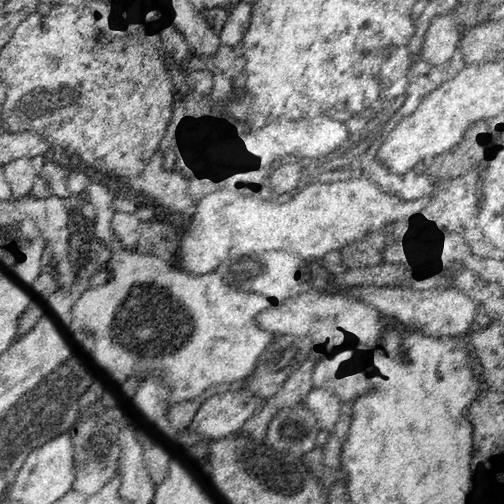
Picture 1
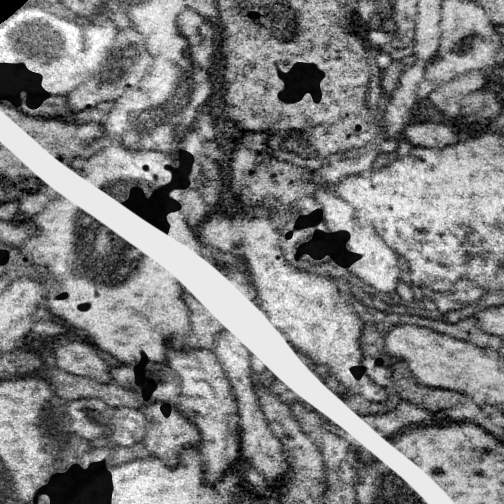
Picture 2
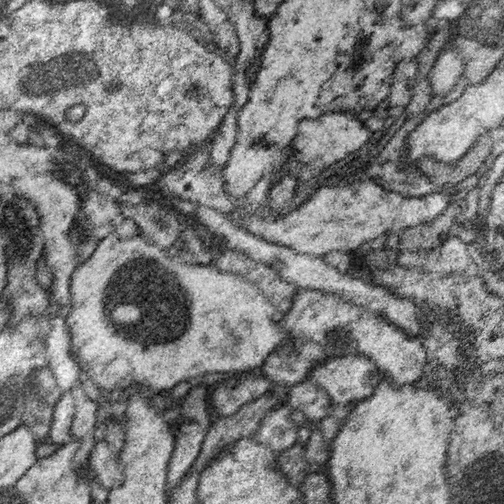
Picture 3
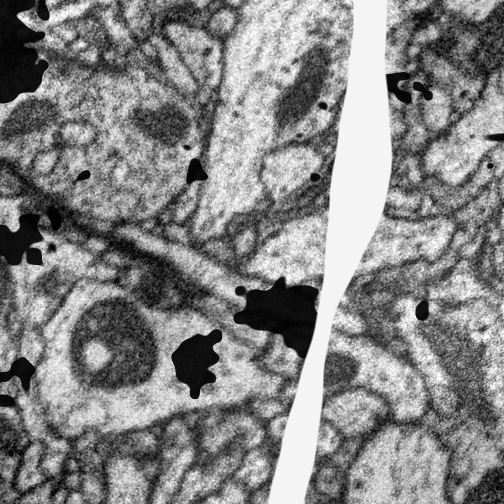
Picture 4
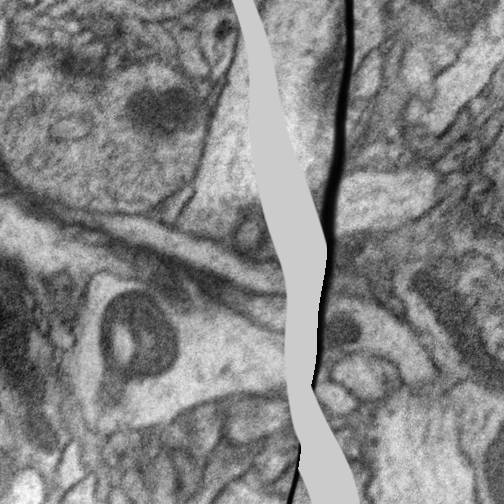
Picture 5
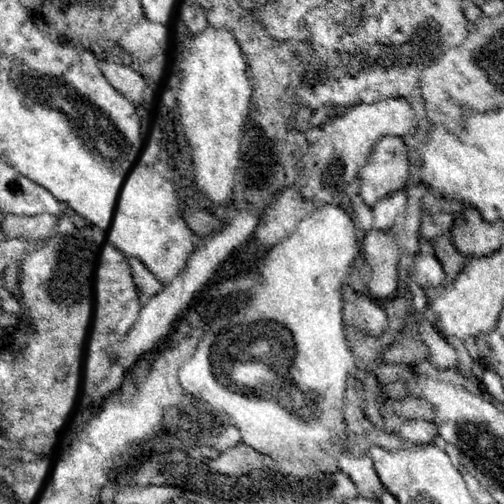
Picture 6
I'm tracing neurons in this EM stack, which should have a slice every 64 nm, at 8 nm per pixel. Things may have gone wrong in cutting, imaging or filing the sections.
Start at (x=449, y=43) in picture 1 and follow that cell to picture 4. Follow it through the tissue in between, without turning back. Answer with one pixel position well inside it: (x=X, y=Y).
(x=436, y=103)

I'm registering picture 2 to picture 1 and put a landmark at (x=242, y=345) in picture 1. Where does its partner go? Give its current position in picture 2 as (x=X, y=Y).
(x=134, y=330)

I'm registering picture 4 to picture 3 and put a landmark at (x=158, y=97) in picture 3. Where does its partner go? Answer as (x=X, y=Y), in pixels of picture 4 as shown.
(x=127, y=139)

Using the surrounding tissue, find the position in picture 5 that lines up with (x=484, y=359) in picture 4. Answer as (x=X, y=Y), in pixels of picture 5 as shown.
(x=480, y=313)

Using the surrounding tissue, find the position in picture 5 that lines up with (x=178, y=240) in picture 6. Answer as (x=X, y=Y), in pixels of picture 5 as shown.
(x=221, y=224)

